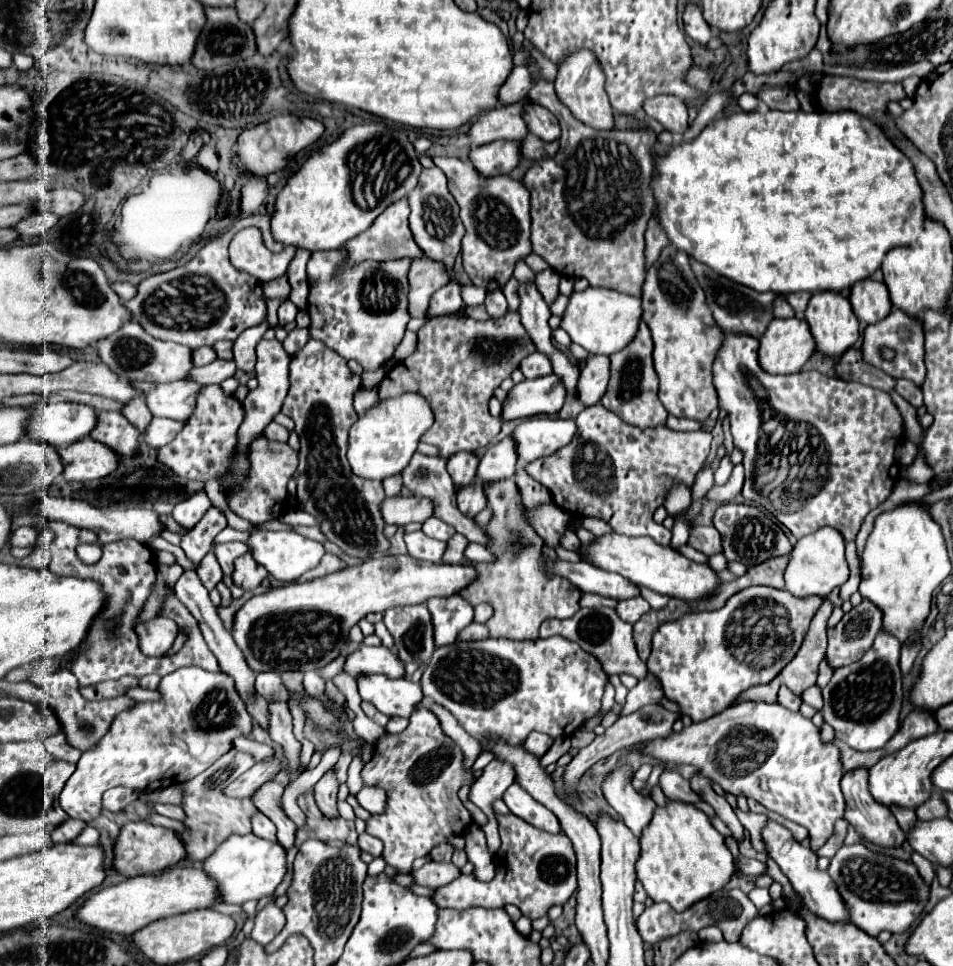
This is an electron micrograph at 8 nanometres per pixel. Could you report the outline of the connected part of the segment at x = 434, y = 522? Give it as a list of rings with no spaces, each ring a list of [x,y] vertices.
[[[430,516],[424,524],[422,524],[422,532],[426,532],[430,538],[436,538],[436,540],[450,540],[450,536],[456,532],[452,526],[446,526],[446,522]]]

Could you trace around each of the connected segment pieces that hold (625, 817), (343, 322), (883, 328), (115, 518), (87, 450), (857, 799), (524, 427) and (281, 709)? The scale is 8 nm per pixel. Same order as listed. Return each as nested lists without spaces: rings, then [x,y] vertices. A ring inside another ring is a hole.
[[[626,764],[612,770],[602,782],[602,792],[608,804],[620,814],[622,822],[632,830],[632,834],[640,836],[640,832],[650,822],[656,804],[650,796],[642,796],[632,786],[632,774],[632,766]]]
[[[338,248],[338,250],[330,250],[330,252],[314,252],[308,260],[308,266],[306,266],[306,272],[308,272],[308,282],[310,282],[310,296],[308,296],[308,312],[310,312],[310,334],[312,338],[324,342],[328,348],[332,348],[334,352],[338,352],[342,358],[350,360],[354,358],[356,362],[362,364],[364,370],[378,370],[380,366],[384,366],[388,360],[392,360],[394,356],[394,350],[396,346],[402,342],[404,338],[404,332],[406,332],[406,324],[410,320],[410,312],[408,312],[408,292],[410,292],[410,284],[408,284],[408,270],[410,270],[410,264],[412,260],[410,258],[400,258],[400,260],[386,260],[386,262],[358,262],[358,264],[352,264],[348,266],[348,252],[346,248]]]
[[[894,308],[884,320],[870,324],[864,330],[864,358],[870,364],[880,364],[882,370],[888,370],[888,374],[892,378],[908,378],[912,380],[916,386],[922,386],[924,376],[926,376],[926,368],[924,368],[924,332],[922,332],[922,324],[912,320],[910,316],[906,316],[902,310]],[[882,348],[892,348],[896,352],[894,360],[886,360],[882,358]]]
[[[46,496],[38,502],[38,510],[40,510],[40,514],[44,514],[50,520],[62,520],[62,522],[68,522],[72,526],[90,528],[98,534],[98,542],[95,544],[83,549],[81,545],[78,545],[76,548],[78,557],[83,562],[88,563],[97,562],[101,558],[102,545],[105,543],[122,540],[122,538],[134,538],[138,542],[148,542],[152,536],[158,536],[160,532],[166,530],[164,522],[160,520],[160,514],[154,512],[154,510],[144,510],[144,508],[132,508],[132,510],[108,510],[108,508],[104,508],[104,510],[100,510],[100,508],[94,508],[94,506],[90,506],[88,502],[82,502],[82,500]]]
[[[84,438],[56,450],[62,460],[62,476],[68,482],[88,482],[104,478],[118,466],[118,456],[104,444]]]
[[[852,770],[848,774],[844,774],[842,778],[842,794],[846,798],[846,812],[844,812],[844,820],[866,840],[872,842],[876,846],[882,848],[900,848],[906,840],[904,832],[900,830],[894,814],[890,812],[890,808],[886,806],[878,806],[874,802],[874,798],[870,798],[868,792],[868,772],[866,770]]]
[[[536,416],[524,420],[514,432],[518,442],[520,464],[526,464],[540,456],[550,456],[560,448],[568,446],[576,436],[574,420],[560,420],[550,416]]]
[[[272,700],[268,702],[268,734],[274,742],[282,744],[282,748],[286,750],[286,760],[288,766],[292,768],[292,780],[298,776],[298,754],[300,754],[300,742],[294,738],[292,732],[292,714],[288,710],[288,702],[278,702]]]

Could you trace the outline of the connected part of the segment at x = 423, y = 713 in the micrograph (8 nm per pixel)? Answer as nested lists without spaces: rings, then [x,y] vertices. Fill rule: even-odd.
[[[420,708],[410,716],[410,722],[404,732],[400,734],[382,734],[376,740],[374,746],[374,758],[364,766],[362,770],[362,780],[366,786],[378,786],[386,790],[386,810],[380,816],[372,816],[366,822],[366,832],[380,838],[384,842],[384,854],[382,858],[386,860],[388,866],[396,868],[398,874],[410,874],[412,872],[412,862],[420,856],[430,854],[430,850],[446,842],[448,836],[452,834],[464,834],[466,826],[472,822],[468,810],[458,798],[458,788],[462,784],[470,784],[474,780],[472,770],[462,768],[462,752],[456,750],[454,742],[442,734],[436,716],[428,708]]]

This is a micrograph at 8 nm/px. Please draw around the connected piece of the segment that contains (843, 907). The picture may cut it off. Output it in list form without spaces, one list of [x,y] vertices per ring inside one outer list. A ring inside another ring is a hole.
[[[768,820],[766,828],[762,830],[762,838],[764,838],[764,842],[766,842],[768,856],[776,860],[776,864],[778,864],[780,870],[788,876],[790,884],[792,884],[794,890],[802,896],[802,902],[806,904],[806,908],[808,908],[812,914],[816,914],[818,918],[828,920],[828,922],[844,922],[844,924],[850,922],[850,908],[848,908],[848,904],[844,902],[844,898],[840,896],[836,882],[830,878],[828,872],[820,872],[820,870],[816,868],[818,856],[816,856],[814,850],[810,850],[810,848],[802,846],[800,842],[796,842],[796,840],[792,838],[792,834],[790,834],[784,826],[780,826],[780,824],[772,822],[772,820]]]

